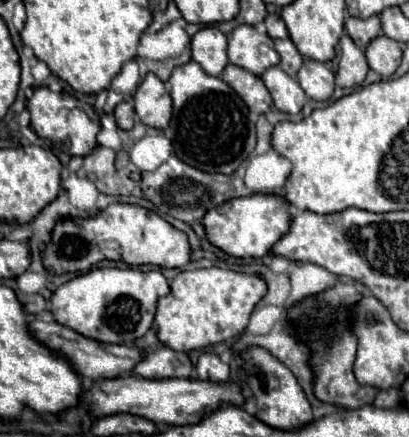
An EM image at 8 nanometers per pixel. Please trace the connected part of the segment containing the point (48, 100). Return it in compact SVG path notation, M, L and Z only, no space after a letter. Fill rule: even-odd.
M35 88L33 96L27 100L27 110L31 114L31 126L39 138L53 140L63 152L71 156L87 156L97 146L97 132L101 130L99 114L91 104L85 104L69 94L57 94L49 88Z

